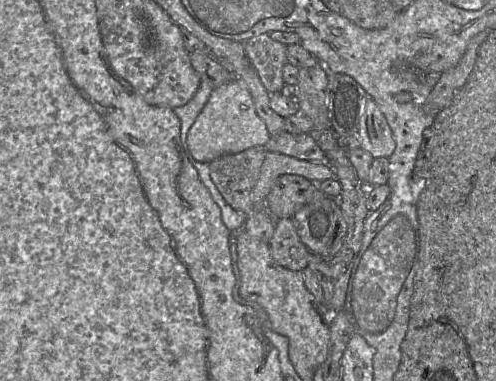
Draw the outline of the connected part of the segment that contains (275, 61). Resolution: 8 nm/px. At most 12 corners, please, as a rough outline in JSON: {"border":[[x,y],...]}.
{"border":[[260,34],[245,53],[269,93],[285,85],[286,45]]}

